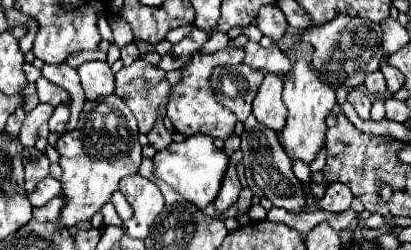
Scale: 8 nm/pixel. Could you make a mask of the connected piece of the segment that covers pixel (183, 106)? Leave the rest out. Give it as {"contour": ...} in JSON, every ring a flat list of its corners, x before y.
{"contour":[[226,45,224,49,220,49,216,53,204,53,202,49,198,49,192,53,190,61,186,61,186,65,182,67,182,79,172,87,172,95,166,105,168,119,172,121,174,129,180,135,190,137,190,135,202,133,202,135,210,135,210,137,218,137,218,139,228,139,234,133,236,115,216,101,216,95,210,85,212,69,217,66,231,65,231,57,236,57,231,53,240,53,240,57,244,57,244,49,238,49,232,45]]}

